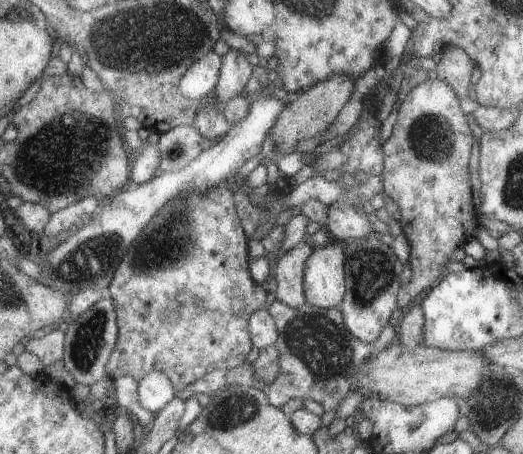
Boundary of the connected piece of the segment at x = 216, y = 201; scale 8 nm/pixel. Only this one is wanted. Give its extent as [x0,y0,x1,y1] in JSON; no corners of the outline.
[107,185,269,395]

